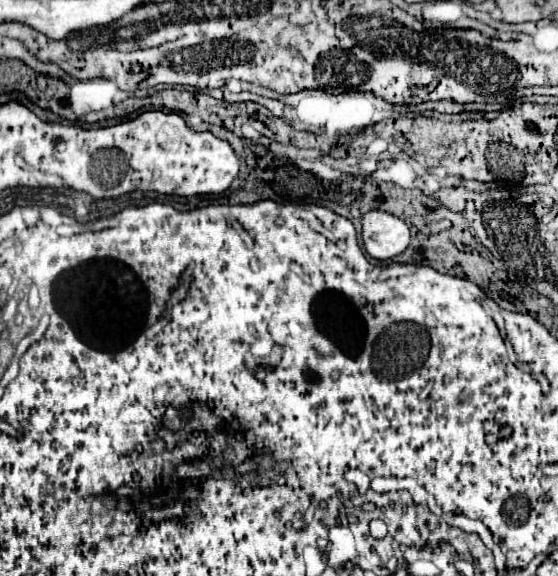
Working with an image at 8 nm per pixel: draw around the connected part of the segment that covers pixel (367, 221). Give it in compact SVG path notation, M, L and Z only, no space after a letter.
M373 210L363 216L363 246L375 260L391 260L409 246L409 226L387 212Z

